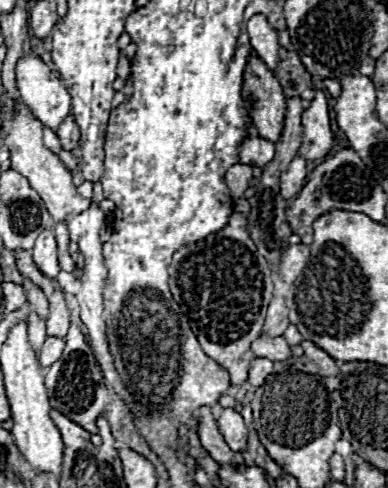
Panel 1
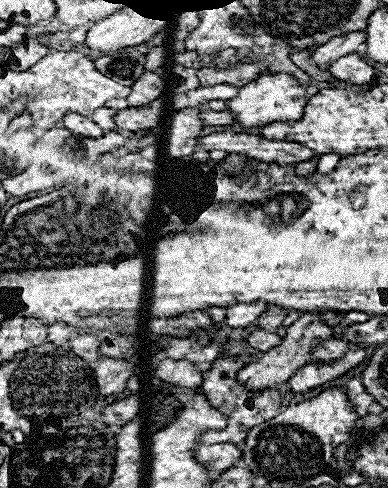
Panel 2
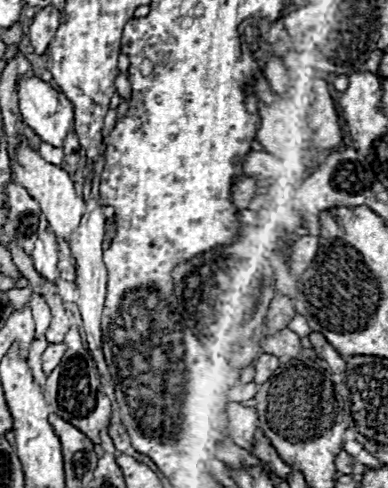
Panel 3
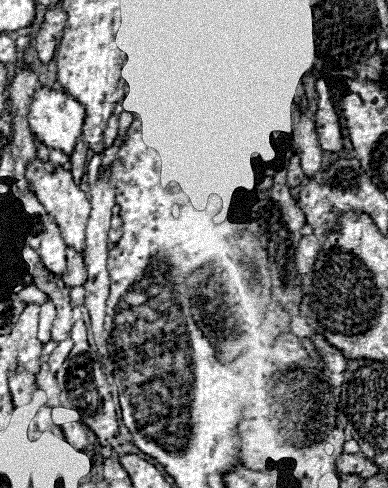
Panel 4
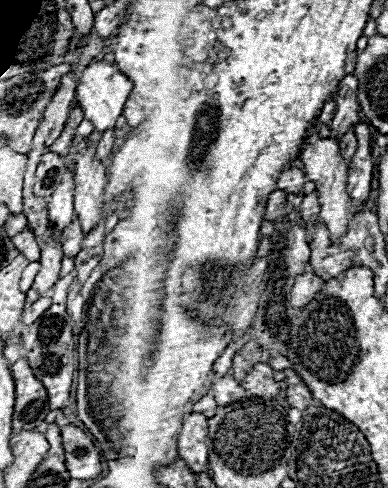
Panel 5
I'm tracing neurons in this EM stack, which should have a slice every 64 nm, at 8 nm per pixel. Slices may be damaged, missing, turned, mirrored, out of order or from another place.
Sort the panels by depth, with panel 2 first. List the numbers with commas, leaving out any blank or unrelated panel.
2, 5, 4, 3, 1

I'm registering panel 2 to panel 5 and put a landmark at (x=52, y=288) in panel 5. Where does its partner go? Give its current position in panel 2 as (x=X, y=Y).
(x=113, y=129)

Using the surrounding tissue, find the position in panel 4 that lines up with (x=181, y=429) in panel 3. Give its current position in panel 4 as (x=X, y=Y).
(x=183, y=428)

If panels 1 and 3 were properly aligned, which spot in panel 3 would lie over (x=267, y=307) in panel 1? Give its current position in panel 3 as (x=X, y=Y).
(x=268, y=298)

